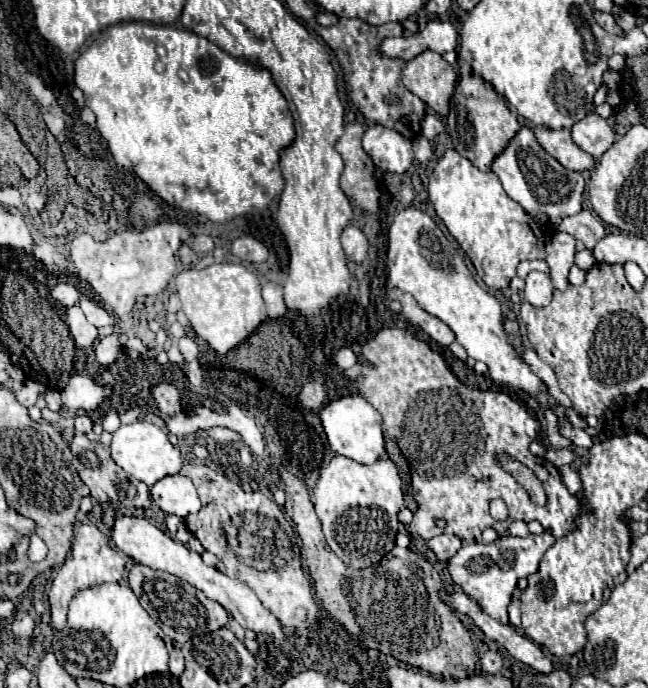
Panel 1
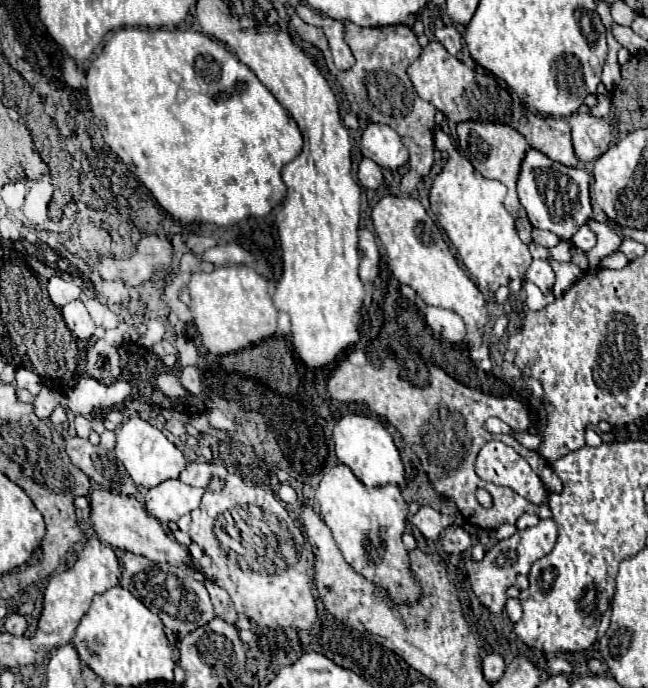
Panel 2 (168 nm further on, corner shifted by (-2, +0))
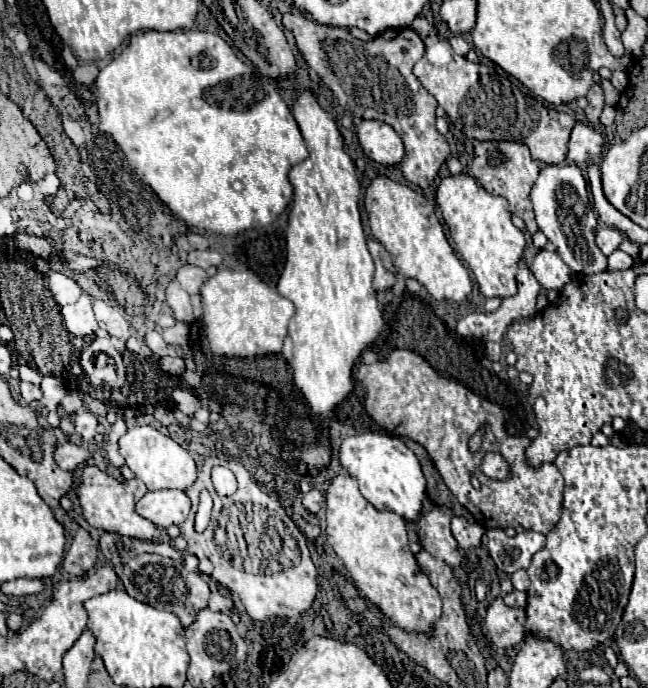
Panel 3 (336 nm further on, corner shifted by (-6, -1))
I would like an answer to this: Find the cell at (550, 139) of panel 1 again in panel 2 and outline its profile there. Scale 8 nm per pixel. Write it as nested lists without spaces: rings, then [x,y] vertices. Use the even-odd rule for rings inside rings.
[[[432,41],[428,47],[422,49],[420,57],[408,67],[408,77],[414,83],[416,93],[432,103],[438,111],[442,111],[450,121],[464,123],[464,121],[486,121],[486,123],[504,123],[514,127],[518,133],[522,133],[532,149],[542,151],[552,161],[558,161],[568,167],[576,167],[578,159],[572,149],[570,139],[570,125],[562,117],[542,117],[526,111],[522,105],[514,105],[508,91],[496,91],[494,101],[484,101],[482,93],[476,85],[474,71],[466,67],[462,61],[458,61],[454,55],[450,55],[438,41]]]

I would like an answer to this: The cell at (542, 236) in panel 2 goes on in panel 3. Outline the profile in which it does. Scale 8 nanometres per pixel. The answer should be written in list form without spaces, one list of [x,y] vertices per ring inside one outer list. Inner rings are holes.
[[[484,140],[484,142],[476,142],[474,144],[474,162],[472,162],[472,176],[492,194],[500,194],[504,198],[508,198],[510,208],[516,216],[520,216],[530,234],[538,232],[538,226],[534,222],[534,212],[532,212],[532,204],[530,204],[530,188],[534,184],[534,178],[538,176],[540,170],[540,162],[532,160],[530,150],[526,144],[522,142],[508,142],[508,140]]]

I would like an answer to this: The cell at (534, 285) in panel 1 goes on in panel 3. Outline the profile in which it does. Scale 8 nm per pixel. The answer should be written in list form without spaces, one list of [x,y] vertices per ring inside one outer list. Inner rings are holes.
[[[540,250],[538,256],[530,264],[530,270],[540,284],[536,310],[541,312],[549,306],[546,292],[562,290],[572,280],[572,270],[566,266],[566,262],[556,252],[550,252],[550,250]]]

